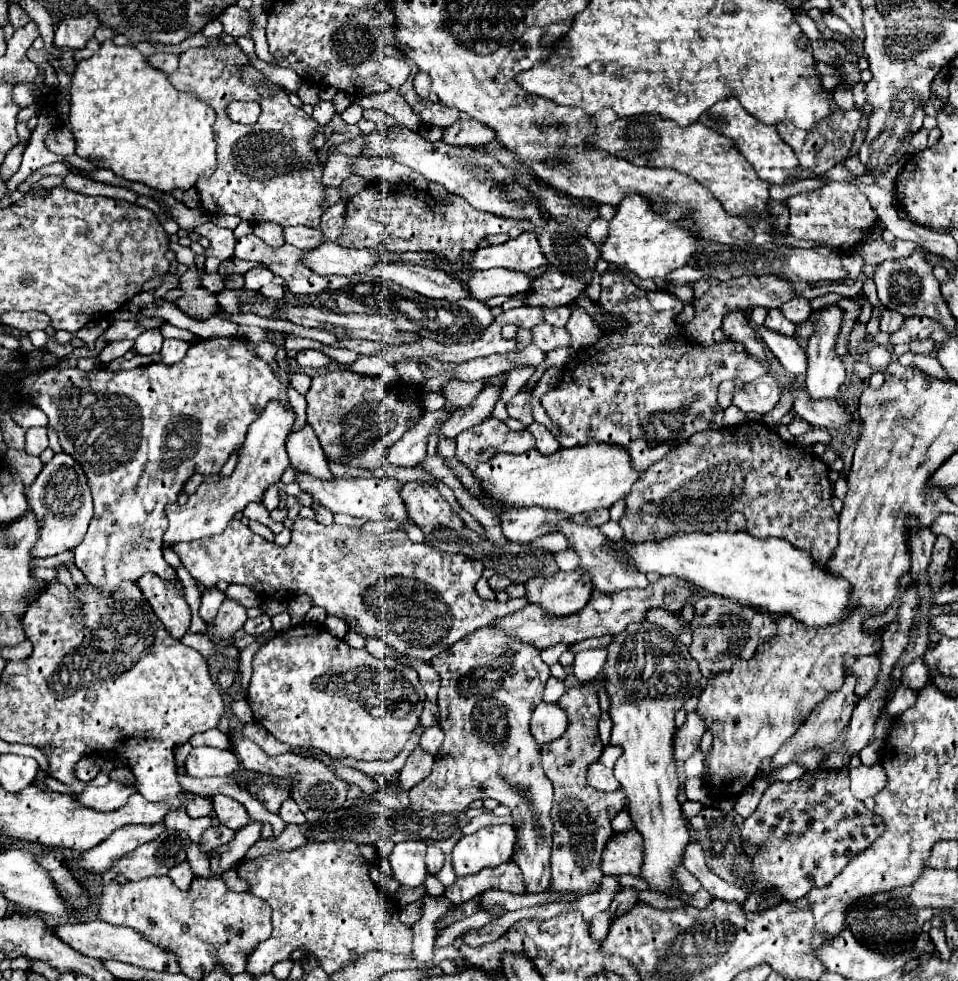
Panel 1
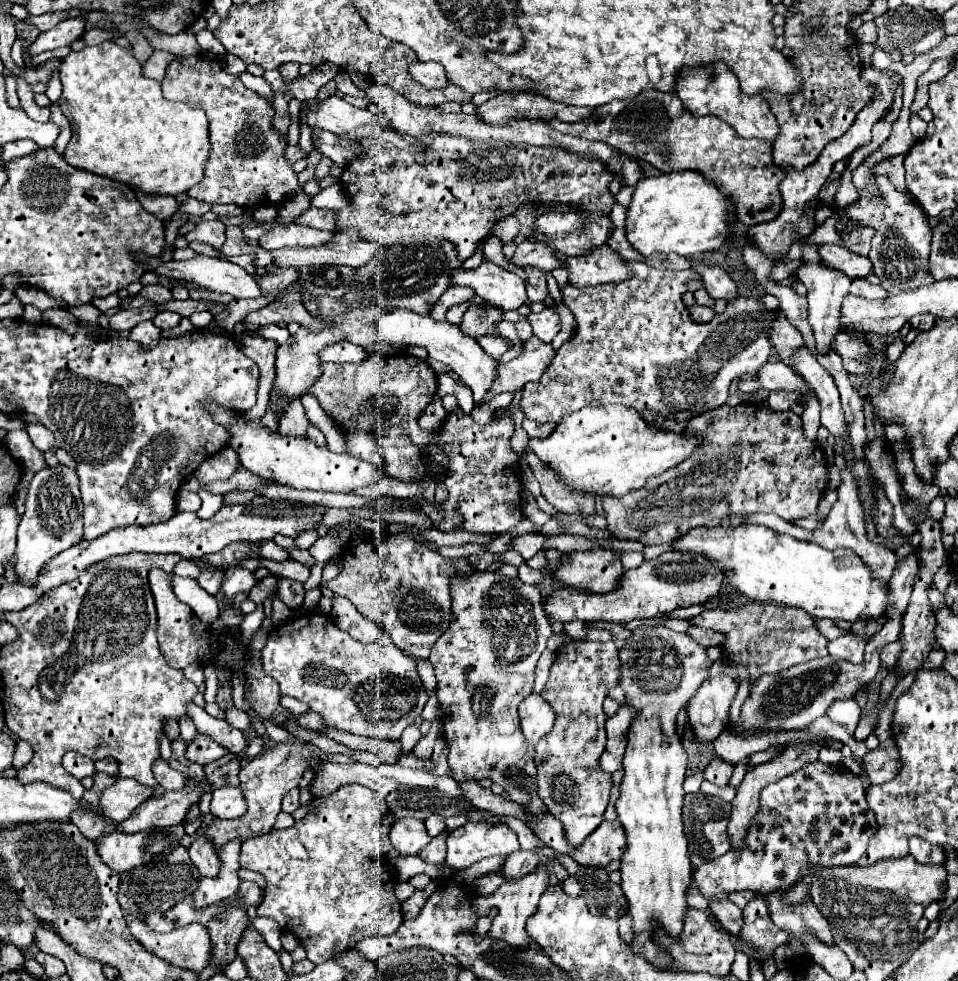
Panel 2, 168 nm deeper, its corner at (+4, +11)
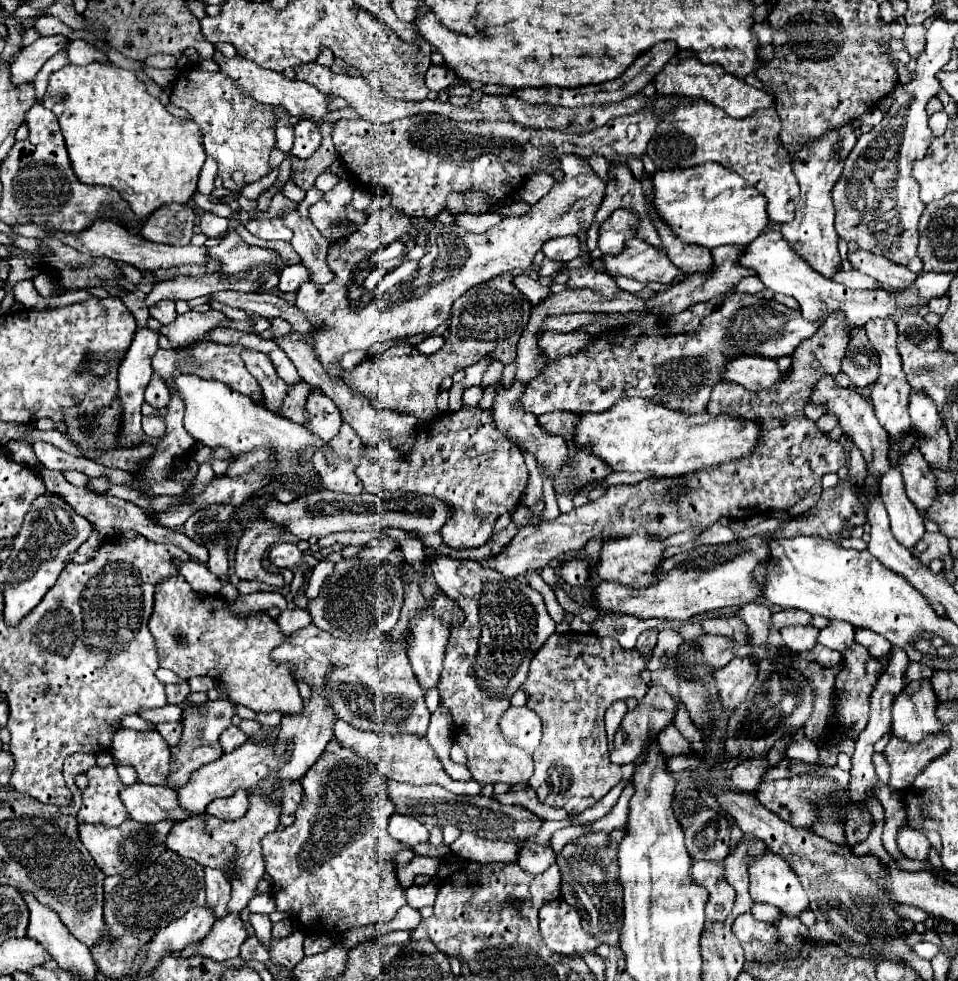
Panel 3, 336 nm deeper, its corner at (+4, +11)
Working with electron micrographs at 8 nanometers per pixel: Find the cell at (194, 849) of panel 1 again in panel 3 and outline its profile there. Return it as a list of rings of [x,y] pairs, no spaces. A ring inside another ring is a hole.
[[[186,680],[178,684],[164,684],[164,688],[166,688],[166,698],[170,704],[182,704],[186,694],[190,692],[190,686]]]

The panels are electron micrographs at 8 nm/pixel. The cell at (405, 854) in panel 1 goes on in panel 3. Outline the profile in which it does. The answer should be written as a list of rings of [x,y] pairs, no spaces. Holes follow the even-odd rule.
[[[394,814],[390,818],[390,834],[410,848],[428,840],[428,830],[416,818],[410,818],[406,814]]]

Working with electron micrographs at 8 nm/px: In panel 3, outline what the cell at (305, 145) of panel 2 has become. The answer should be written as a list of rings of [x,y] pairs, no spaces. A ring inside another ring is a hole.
[[[292,177],[289,178],[289,180],[287,181],[287,183],[283,186],[283,188],[281,189],[281,193],[289,198],[290,200],[293,200],[297,203],[300,203],[301,201],[303,201],[303,199],[306,196],[306,191],[298,188],[292,180]]]

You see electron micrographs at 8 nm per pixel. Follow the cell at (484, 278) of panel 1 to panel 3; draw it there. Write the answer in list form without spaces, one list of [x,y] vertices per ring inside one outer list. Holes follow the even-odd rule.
[[[562,236],[552,238],[542,246],[542,252],[546,258],[554,258],[560,262],[570,262],[580,254],[580,238],[578,236]]]

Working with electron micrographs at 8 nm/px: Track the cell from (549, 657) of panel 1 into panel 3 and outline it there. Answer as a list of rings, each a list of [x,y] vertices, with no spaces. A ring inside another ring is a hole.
[[[688,620],[688,622],[684,622],[684,626],[680,628],[680,634],[682,634],[684,640],[694,640],[694,638],[698,638],[698,636],[704,636],[704,628],[702,628],[700,622]]]

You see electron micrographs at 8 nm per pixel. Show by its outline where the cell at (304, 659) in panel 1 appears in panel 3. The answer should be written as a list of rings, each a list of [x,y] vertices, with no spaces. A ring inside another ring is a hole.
[[[310,624],[288,636],[288,640],[274,650],[272,658],[288,660],[296,668],[296,680],[304,678],[308,686],[324,688],[332,700],[336,716],[350,726],[386,734],[406,732],[426,736],[430,712],[424,704],[424,690],[412,672],[408,656],[404,650],[392,648],[386,664],[380,664],[378,644],[382,644],[382,636],[374,640],[340,640]]]

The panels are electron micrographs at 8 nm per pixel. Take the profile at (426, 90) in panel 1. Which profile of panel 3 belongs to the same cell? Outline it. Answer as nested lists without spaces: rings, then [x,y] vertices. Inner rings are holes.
[[[430,64],[428,72],[426,72],[426,86],[428,86],[432,92],[442,92],[444,88],[452,86],[456,80],[458,80],[456,72],[450,70],[450,68],[446,68],[446,66]]]

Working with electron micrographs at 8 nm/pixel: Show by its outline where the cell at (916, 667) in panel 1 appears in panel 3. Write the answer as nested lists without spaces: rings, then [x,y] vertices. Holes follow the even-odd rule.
[[[856,628],[854,638],[856,638],[858,644],[862,644],[864,648],[868,648],[868,652],[870,652],[872,656],[876,656],[876,658],[886,656],[886,654],[890,652],[890,648],[892,648],[892,646],[888,644],[888,640],[884,640],[884,636],[880,636],[880,634],[876,634],[876,632],[868,632],[868,630],[864,630],[864,628]]]

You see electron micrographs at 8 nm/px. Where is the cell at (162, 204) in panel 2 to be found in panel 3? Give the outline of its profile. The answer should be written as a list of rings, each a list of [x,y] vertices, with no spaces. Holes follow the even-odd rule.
[[[172,204],[160,208],[142,226],[142,236],[152,242],[168,242],[184,246],[192,238],[194,208],[188,204]]]

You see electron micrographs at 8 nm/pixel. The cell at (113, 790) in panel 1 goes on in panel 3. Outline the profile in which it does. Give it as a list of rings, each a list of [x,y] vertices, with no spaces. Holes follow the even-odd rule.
[[[136,782],[132,786],[126,786],[120,792],[120,798],[128,808],[130,818],[136,822],[144,824],[156,824],[162,820],[182,822],[188,818],[188,812],[178,802],[178,794],[166,786]]]

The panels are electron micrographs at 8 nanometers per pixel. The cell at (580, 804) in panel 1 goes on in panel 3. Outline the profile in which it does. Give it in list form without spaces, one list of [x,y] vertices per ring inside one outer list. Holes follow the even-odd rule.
[[[666,624],[646,630],[640,634],[634,648],[622,648],[614,638],[600,638],[596,634],[552,634],[544,646],[534,654],[528,670],[526,682],[520,686],[528,694],[528,708],[534,710],[544,726],[542,744],[532,754],[534,756],[534,774],[530,778],[530,786],[538,794],[540,802],[564,808],[568,814],[580,814],[582,810],[600,802],[622,778],[620,766],[608,760],[608,738],[604,730],[604,712],[610,704],[618,700],[636,698],[638,702],[644,698],[648,686],[642,680],[640,672],[646,670],[652,652],[658,640],[658,634]]]

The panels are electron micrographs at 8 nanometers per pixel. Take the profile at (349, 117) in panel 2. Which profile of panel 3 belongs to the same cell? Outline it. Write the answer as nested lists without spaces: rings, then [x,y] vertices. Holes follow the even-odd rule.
[[[222,56],[218,60],[220,72],[226,74],[240,92],[244,92],[244,96],[250,96],[262,104],[272,104],[272,106],[282,106],[288,110],[290,116],[308,116],[314,124],[322,124],[322,118],[326,116],[326,96],[322,92],[318,92],[318,88],[312,88],[306,82],[300,80],[290,80],[284,74],[266,70],[262,66],[258,66],[256,62],[242,58],[242,56],[234,56],[234,58],[226,58]]]

